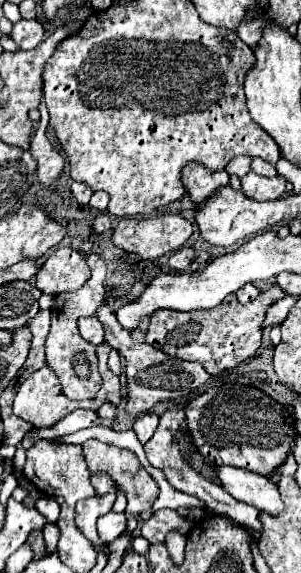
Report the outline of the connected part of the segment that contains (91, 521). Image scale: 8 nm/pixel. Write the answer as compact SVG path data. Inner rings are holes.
M109 493L109 495L103 495L103 497L93 497L93 499L85 499L85 501L79 501L77 503L77 527L81 529L81 533L91 541L93 549L97 553L103 553L109 557L109 545L101 541L99 533L97 533L97 519L105 513L111 511L113 507L113 501L115 501L115 493Z

